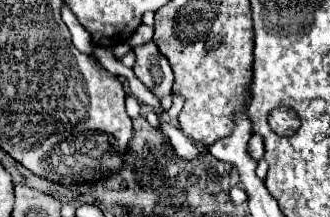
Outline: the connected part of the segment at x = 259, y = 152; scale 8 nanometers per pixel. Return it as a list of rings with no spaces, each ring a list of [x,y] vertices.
[[[253,134],[253,138],[249,140],[249,154],[251,154],[255,160],[259,160],[259,158],[263,158],[263,152],[265,152],[265,146],[263,146],[263,136]]]

